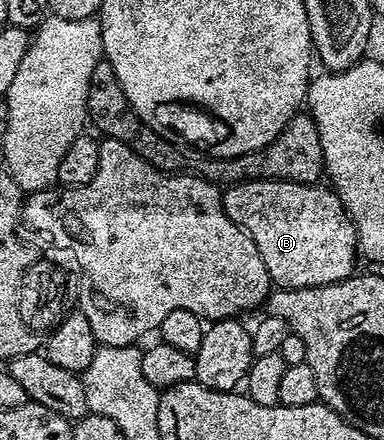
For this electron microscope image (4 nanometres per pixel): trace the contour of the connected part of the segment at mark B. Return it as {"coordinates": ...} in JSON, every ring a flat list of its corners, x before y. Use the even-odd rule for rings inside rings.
{"coordinates":[[249,178,239,181,231,186,223,189,222,195,224,198,224,213,240,227,245,234,248,235,254,242,254,246,258,246,258,254,262,254,262,262,266,262,266,270,271,278,273,285,277,289,282,288,317,288,323,284,333,284,339,280,346,280,353,275,352,268,358,261,358,243,356,239,356,224,349,216,348,211,344,209,344,204,341,202,339,195,331,187,325,186,320,188,319,183,314,184,299,184,293,180,261,180,259,178]]}

